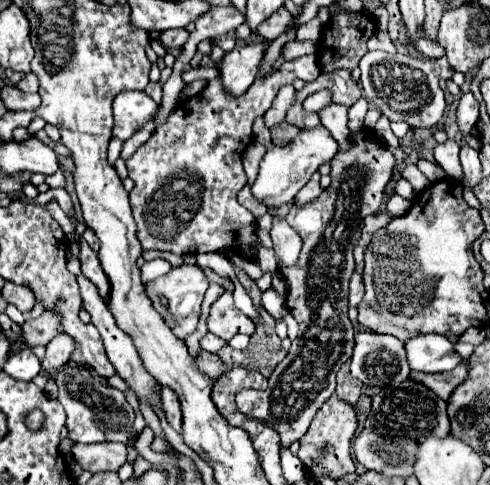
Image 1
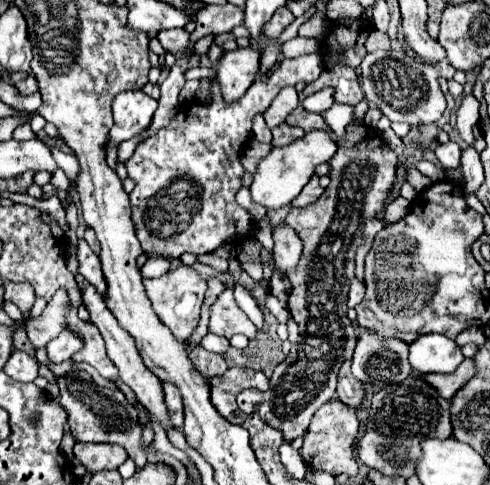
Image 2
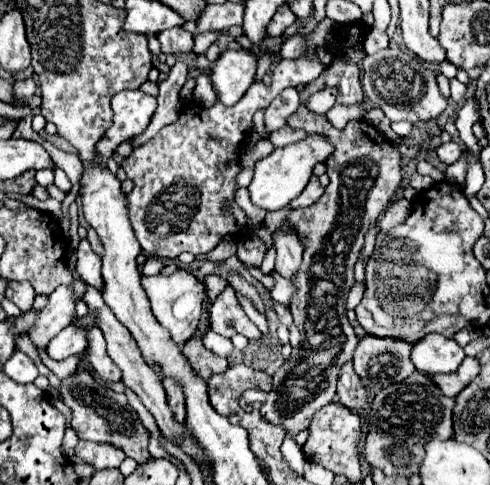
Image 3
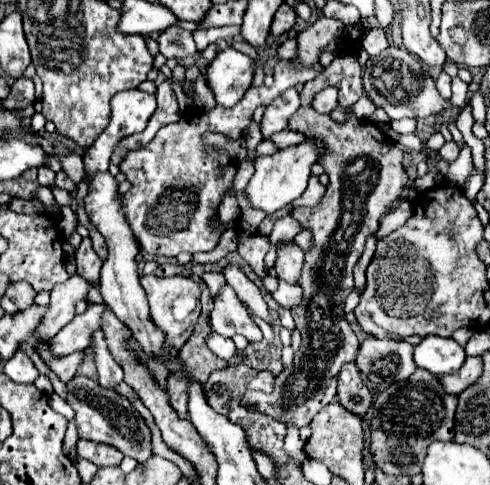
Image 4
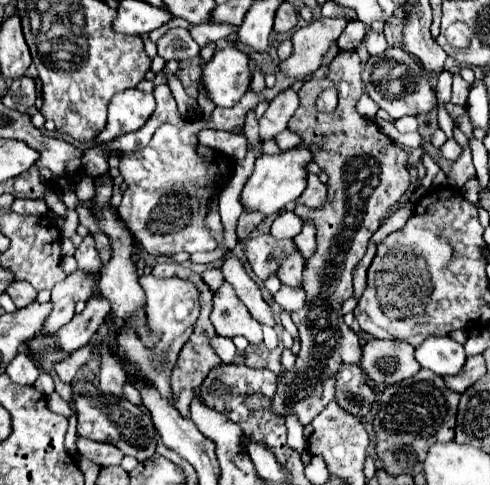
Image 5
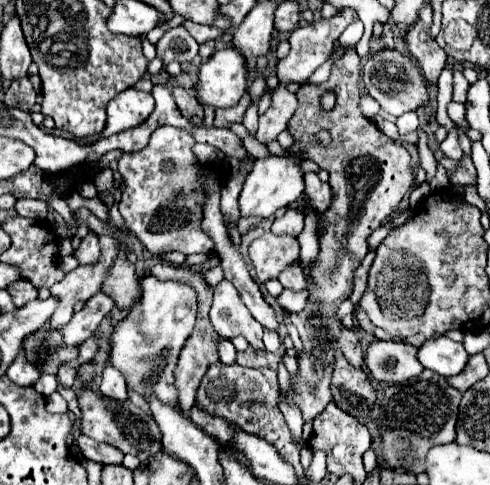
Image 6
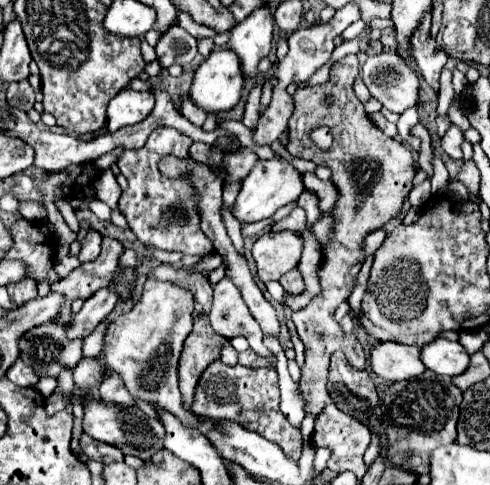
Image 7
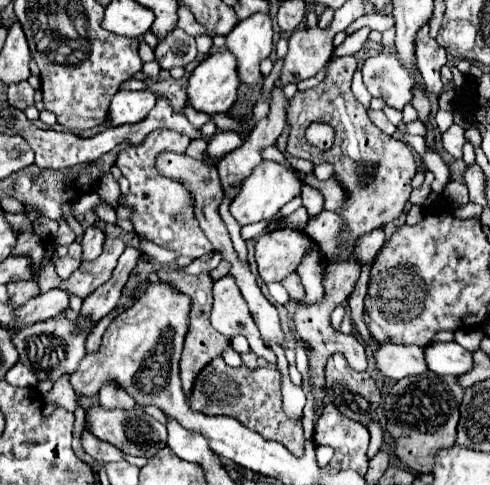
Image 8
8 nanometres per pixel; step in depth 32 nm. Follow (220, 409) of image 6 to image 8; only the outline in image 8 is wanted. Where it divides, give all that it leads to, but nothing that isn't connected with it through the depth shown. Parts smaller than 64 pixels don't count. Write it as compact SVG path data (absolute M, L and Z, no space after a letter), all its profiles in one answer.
M222 356L208 362L200 376L196 376L196 384L192 388L190 406L198 412L210 416L232 416L242 426L258 432L266 440L276 440L284 444L294 456L304 454L304 430L302 420L292 420L282 408L282 374L276 368L256 368L250 370L246 366L232 368L226 366Z

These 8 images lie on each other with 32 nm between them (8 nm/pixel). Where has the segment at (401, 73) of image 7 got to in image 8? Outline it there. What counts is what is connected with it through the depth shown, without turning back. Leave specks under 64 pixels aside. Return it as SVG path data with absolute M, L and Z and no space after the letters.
M370 56L362 66L364 84L372 96L382 96L388 106L398 110L412 102L414 80L396 56Z

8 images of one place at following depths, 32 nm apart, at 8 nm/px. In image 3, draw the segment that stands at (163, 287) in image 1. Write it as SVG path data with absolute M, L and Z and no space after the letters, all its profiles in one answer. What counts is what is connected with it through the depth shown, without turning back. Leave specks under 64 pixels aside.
M178 270L172 276L142 276L142 286L148 294L148 300L152 304L152 314L156 316L156 320L170 332L176 344L184 346L184 342L194 334L200 322L204 282L198 280L188 270Z

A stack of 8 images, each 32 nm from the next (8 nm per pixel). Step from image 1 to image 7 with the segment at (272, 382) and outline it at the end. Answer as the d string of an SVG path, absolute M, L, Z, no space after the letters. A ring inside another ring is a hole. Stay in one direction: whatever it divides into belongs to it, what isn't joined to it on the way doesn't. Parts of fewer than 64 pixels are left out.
M356 54L344 56L334 62L330 68L330 78L324 84L296 90L294 94L294 112L288 120L288 144L286 150L292 156L300 156L304 160L312 160L314 164L324 164L332 168L332 182L340 192L340 200L334 208L334 216L338 220L336 232L332 234L332 244L324 248L324 264L320 268L320 284L322 292L316 296L306 308L292 314L292 322L300 340L306 346L306 366L302 370L300 390L306 398L306 412L318 416L322 408L330 402L326 382L328 382L328 360L336 350L342 350L348 364L356 370L366 368L366 354L362 344L354 334L336 332L336 322L332 320L332 312L340 302L348 300L354 290L356 276L360 272L364 254L362 240L374 228L382 228L392 218L396 218L402 210L404 200L412 190L412 178L416 174L412 152L400 140L386 136L380 128L376 128L364 104L356 98L352 84L358 74L358 58ZM314 126L328 126L334 134L334 142L328 150L320 150L310 138L308 132Z

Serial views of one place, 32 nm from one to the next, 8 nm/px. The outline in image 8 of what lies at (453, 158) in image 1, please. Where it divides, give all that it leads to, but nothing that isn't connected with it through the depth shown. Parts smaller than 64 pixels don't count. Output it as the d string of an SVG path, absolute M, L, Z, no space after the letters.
M452 124L444 134L442 134L442 144L444 148L454 156L454 158L462 158L462 146L464 146L466 138L464 138L464 128L458 124Z

